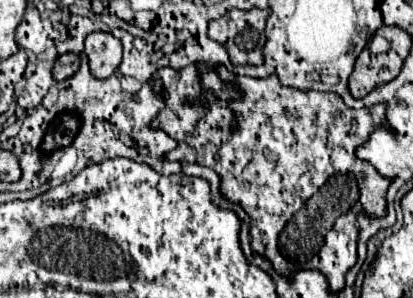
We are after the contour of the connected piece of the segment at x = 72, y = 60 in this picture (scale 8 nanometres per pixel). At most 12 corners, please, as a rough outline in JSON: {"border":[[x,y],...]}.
{"border":[[75,54],[55,60],[53,78],[65,80],[79,70]]}

